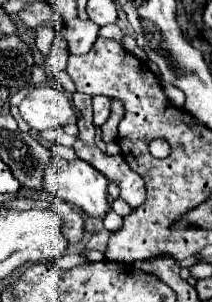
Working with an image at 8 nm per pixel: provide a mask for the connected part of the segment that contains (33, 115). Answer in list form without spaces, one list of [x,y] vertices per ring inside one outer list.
[[[52,85],[34,87],[20,103],[20,117],[30,129],[42,131],[68,123],[74,117],[74,107],[60,89]]]

